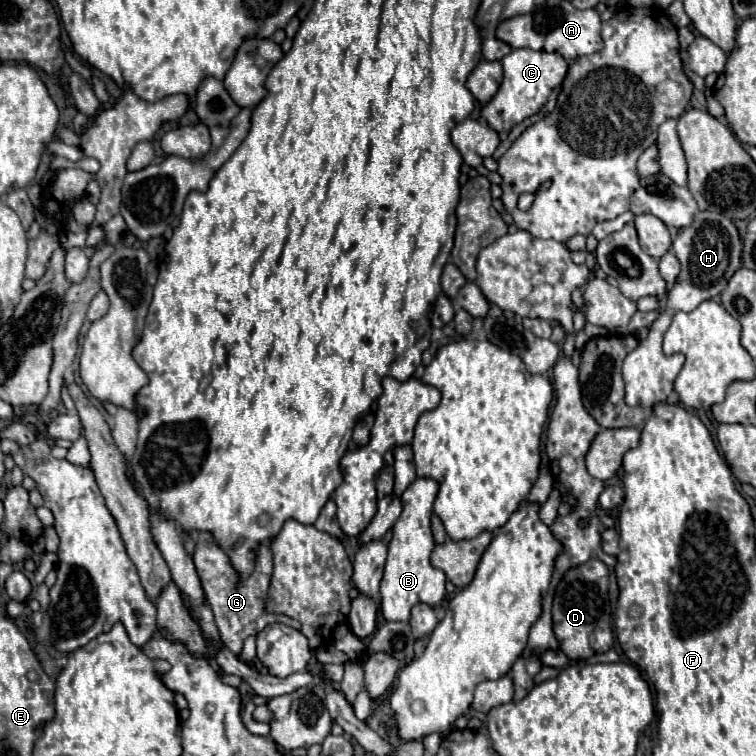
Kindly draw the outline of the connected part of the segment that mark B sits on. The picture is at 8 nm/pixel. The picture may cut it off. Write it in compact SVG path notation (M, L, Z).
M417 478L401 496L403 512L393 526L393 538L389 542L389 556L385 564L385 574L381 580L381 612L389 622L409 622L411 610L425 602L435 608L445 598L445 574L431 566L431 552L435 548L435 540L431 534L431 514L433 502L437 498L439 484L431 478Z

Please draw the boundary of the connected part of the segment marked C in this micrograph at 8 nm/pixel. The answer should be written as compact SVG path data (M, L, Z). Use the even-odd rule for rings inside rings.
M517 48L511 50L503 60L503 82L497 94L481 108L481 118L489 128L497 134L509 134L517 124L525 118L537 114L549 100L551 92L561 86L567 74L567 62L561 54L545 52L545 50L531 50L531 48Z

